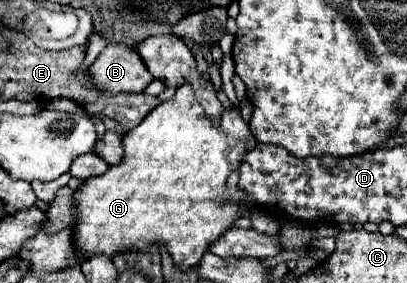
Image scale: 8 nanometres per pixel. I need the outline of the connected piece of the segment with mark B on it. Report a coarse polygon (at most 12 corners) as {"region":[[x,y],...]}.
{"region":[[109,43],[87,69],[87,87],[141,93],[151,73],[133,45]]}

